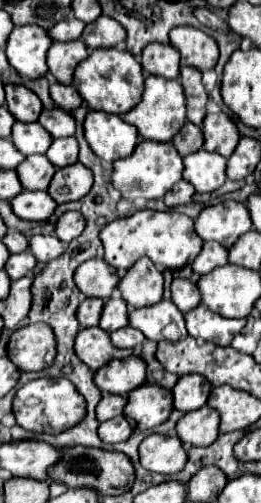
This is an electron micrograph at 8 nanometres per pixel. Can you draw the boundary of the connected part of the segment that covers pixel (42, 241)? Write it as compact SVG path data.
M31 236L29 238L29 252L37 258L37 262L51 262L55 260L59 254L63 254L65 244L59 242L59 238L55 236Z

